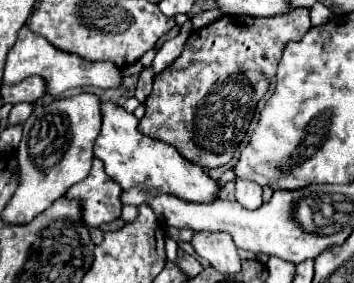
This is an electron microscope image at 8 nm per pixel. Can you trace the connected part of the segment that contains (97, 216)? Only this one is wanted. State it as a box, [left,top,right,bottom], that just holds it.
[66,158,122,226]

